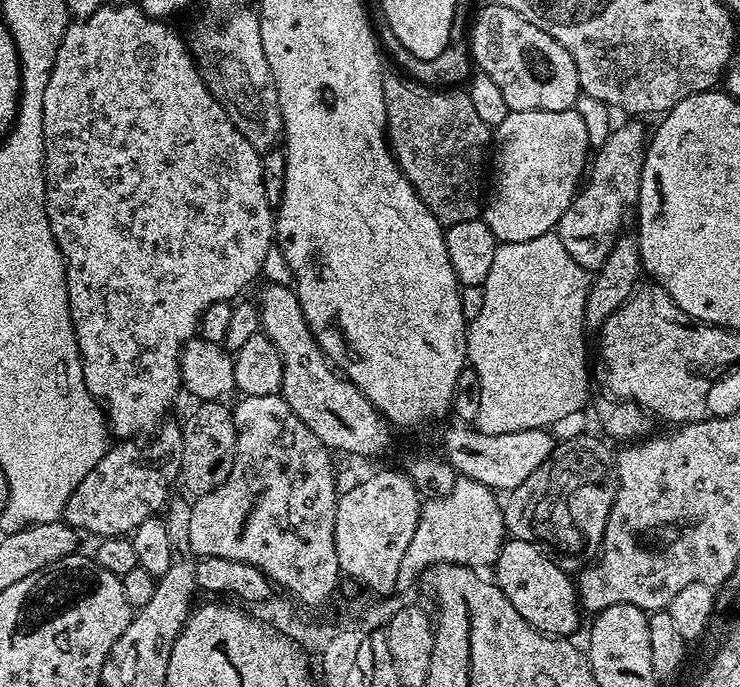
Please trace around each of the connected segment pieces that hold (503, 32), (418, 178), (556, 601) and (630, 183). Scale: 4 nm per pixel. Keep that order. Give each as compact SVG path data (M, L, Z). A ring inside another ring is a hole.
M494 2L477 14L470 28L470 51L479 71L494 78L509 112L566 110L581 95L574 58L546 30L534 26L522 14Z
M385 75L381 79L382 98L386 106L386 139L390 145L390 151L404 177L412 184L412 189L420 195L420 201L428 207L428 212L434 214L434 218L441 226L457 224L458 222L470 222L477 219L482 212L482 196L480 200L480 163L485 163L486 152L484 156L484 147L490 144L490 129L482 118L478 118L478 113L474 111L474 102L470 102L467 91L461 90L456 86L433 86L427 82L419 84L416 80L407 80L404 76Z
M515 538L505 539L494 561L494 569L496 568L494 583L500 587L502 594L510 602L510 606L514 606L518 614L522 614L522 618L531 628L557 638L568 638L580 624L580 618L576 614L578 613L578 592L573 581L572 584L568 581L567 574L554 561L547 560L544 556L547 555L530 542Z
M639 119L625 120L628 121L618 125L605 138L596 157L594 152L590 160L590 171L586 176L588 185L585 188L583 185L571 199L561 212L560 223L554 229L562 246L566 246L566 254L570 254L570 258L574 258L574 262L578 262L578 266L585 270L599 270L604 267L604 263L616 249L618 237L621 235L619 232L620 223L624 220L624 196L635 201L640 190L640 175L644 169L644 153L648 147L650 132L636 121Z

